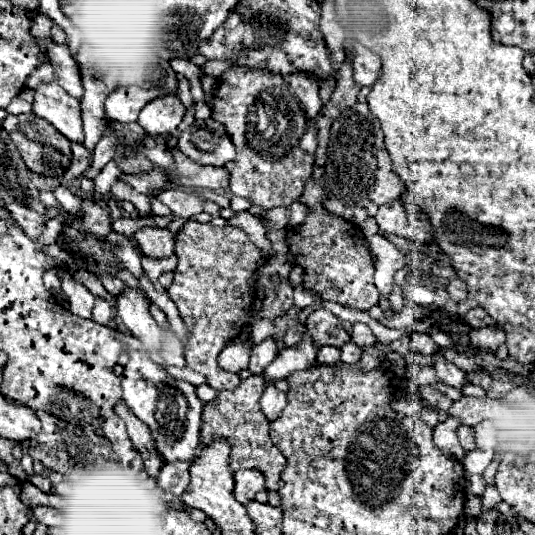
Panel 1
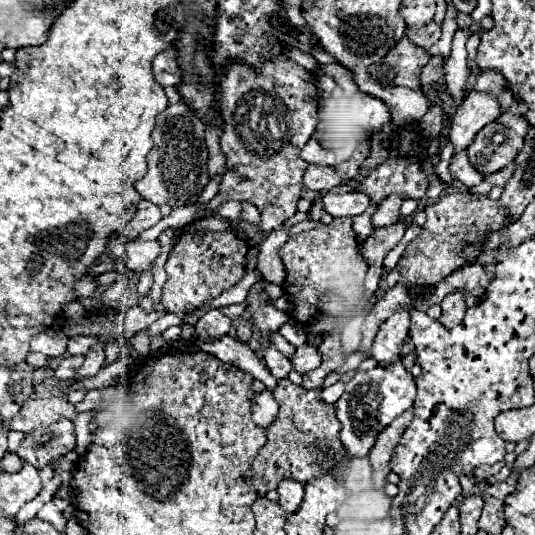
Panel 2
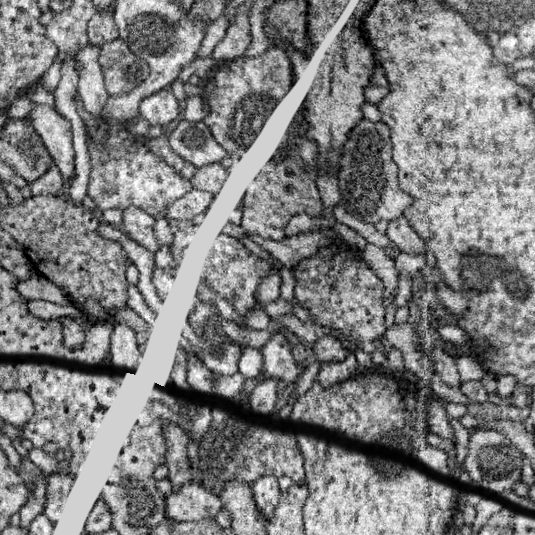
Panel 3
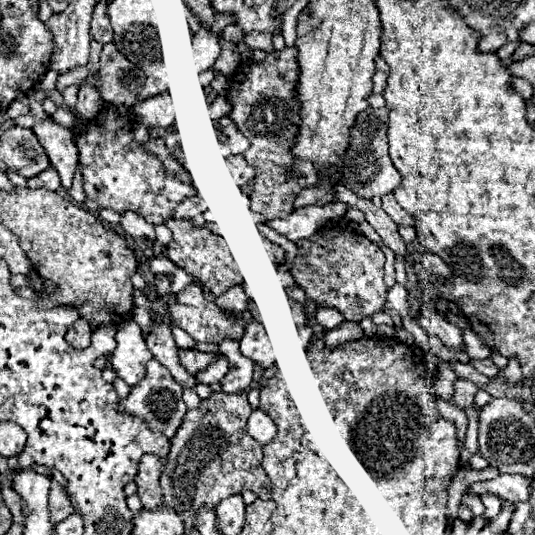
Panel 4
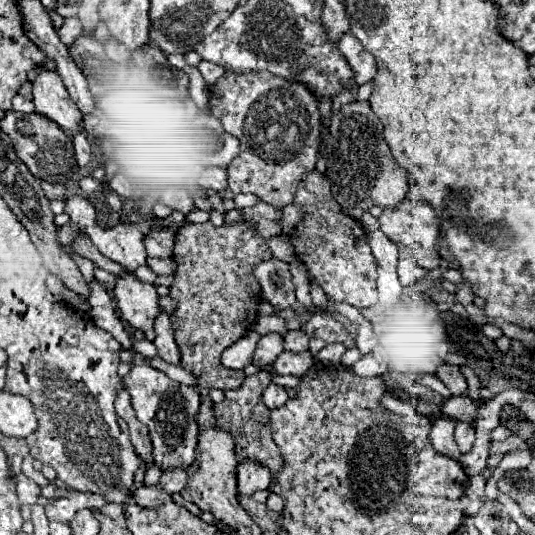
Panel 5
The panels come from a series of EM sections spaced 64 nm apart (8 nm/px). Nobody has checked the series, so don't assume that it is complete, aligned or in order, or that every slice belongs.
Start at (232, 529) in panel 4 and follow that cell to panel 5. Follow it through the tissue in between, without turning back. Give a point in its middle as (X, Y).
(252, 476)

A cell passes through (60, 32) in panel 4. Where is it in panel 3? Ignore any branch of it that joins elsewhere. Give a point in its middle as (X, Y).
(70, 31)

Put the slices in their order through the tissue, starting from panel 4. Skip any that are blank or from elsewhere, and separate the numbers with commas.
4, 3, 2, 1, 5

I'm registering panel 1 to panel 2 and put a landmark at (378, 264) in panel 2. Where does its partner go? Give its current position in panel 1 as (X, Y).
(156, 264)

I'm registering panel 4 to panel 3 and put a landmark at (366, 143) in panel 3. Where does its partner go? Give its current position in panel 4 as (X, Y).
(365, 125)

